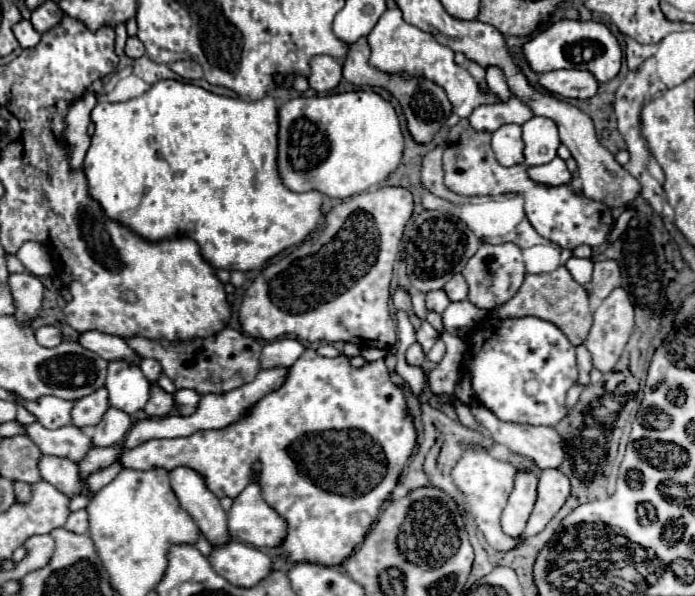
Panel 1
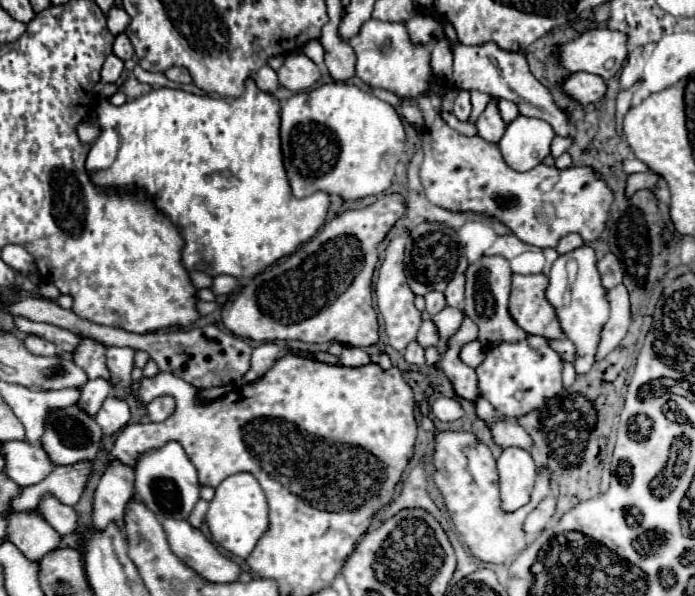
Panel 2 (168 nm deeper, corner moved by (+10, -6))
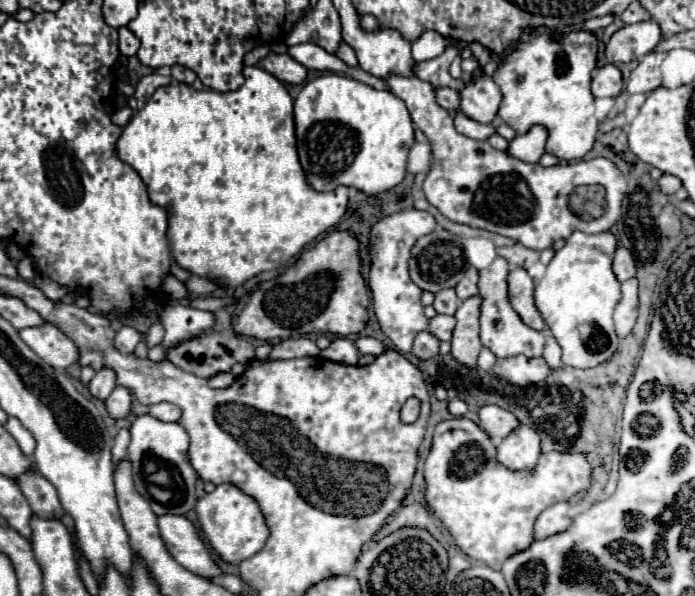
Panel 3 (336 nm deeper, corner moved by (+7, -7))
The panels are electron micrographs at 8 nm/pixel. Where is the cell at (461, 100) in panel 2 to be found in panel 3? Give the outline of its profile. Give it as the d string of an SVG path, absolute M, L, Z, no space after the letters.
M437 88L437 102L445 110L459 110L461 108L461 94L451 88Z

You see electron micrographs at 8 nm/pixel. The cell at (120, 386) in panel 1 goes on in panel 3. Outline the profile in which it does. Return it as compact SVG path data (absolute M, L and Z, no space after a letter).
M123 326L117 336L115 336L115 348L121 352L121 354L133 354L133 350L137 348L141 340L141 334L131 328L131 326Z

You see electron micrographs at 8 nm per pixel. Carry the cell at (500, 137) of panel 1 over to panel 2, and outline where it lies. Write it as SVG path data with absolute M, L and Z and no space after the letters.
M492 97L486 105L486 109L482 111L482 115L478 117L476 121L476 129L478 129L478 135L490 143L498 143L500 137L504 135L506 131L506 123L502 121L500 117L500 111L498 111L498 99Z

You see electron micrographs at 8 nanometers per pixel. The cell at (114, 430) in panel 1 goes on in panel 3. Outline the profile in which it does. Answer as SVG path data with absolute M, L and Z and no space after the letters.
M117 386L111 392L111 396L105 400L105 406L107 406L107 412L113 420L127 418L131 412L131 392L123 386Z

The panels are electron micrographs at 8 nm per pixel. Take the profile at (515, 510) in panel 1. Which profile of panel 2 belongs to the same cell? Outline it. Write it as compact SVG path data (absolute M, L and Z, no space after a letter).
M506 447L498 457L500 493L504 511L516 511L526 505L536 481L536 465L528 451L520 447Z

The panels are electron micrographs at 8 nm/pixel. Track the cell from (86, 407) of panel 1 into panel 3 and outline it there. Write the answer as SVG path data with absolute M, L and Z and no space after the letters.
M103 368L95 374L95 378L89 384L89 392L91 396L99 398L99 400L107 400L107 396L113 392L113 388L117 386L115 382L115 372L111 372L109 368Z

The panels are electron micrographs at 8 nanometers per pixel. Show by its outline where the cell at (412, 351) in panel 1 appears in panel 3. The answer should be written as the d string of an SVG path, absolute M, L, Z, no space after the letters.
M419 332L415 336L413 342L413 350L411 350L419 360L429 360L435 358L439 354L439 340L435 340L435 336L431 336L429 332Z

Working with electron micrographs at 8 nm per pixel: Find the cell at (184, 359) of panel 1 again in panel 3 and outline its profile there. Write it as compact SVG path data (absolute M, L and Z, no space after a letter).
M203 332L195 338L189 338L189 340L183 340L179 342L177 346L171 346L167 348L165 352L165 358L175 364L177 368L189 372L189 374L195 374L199 378L211 378L215 374L221 374L221 372L231 372L231 368L235 364L251 364L255 360L255 346L249 344L245 338L237 336L237 334L231 334L231 336L223 336L219 332Z

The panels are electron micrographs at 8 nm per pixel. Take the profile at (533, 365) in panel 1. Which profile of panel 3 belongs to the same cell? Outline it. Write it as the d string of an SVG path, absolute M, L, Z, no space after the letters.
M511 356L499 358L493 366L493 376L505 384L527 388L531 384L541 384L549 378L551 368L543 356L527 358L527 356Z

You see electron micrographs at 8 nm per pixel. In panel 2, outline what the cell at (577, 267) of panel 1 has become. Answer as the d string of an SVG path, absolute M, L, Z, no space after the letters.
M582 245L570 253L560 255L550 273L548 273L548 287L546 299L554 307L560 327L576 347L574 369L578 373L588 373L596 361L596 349L600 343L600 331L610 315L610 305L606 301L606 289L602 287L602 279L596 267L596 253L592 247Z

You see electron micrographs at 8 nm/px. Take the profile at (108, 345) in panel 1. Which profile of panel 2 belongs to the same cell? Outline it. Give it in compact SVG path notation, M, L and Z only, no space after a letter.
M14 315L14 325L24 331L24 333L30 333L30 335L38 335L38 337L44 337L52 343L56 343L60 349L72 353L78 345L78 335L68 331L68 329L62 329L62 327L56 327L56 325L50 325L50 323L36 323L36 321L30 321L22 315Z

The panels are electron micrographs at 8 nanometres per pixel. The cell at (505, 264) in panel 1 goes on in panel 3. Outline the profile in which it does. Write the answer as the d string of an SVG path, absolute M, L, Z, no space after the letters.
M495 258L495 262L479 272L479 296L481 296L481 344L489 348L497 358L503 356L541 356L545 348L545 336L523 324L519 314L513 310L507 296L507 260Z

